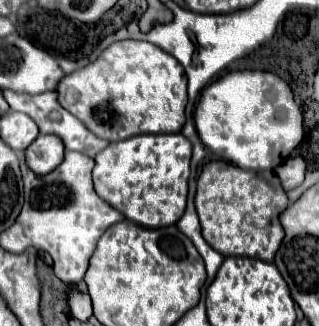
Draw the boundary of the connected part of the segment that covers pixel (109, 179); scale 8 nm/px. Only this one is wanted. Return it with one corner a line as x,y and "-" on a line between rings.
182,134
132,136
122,142
112,142
94,158
94,190
134,224
144,228
176,224
186,208
190,156
192,144

